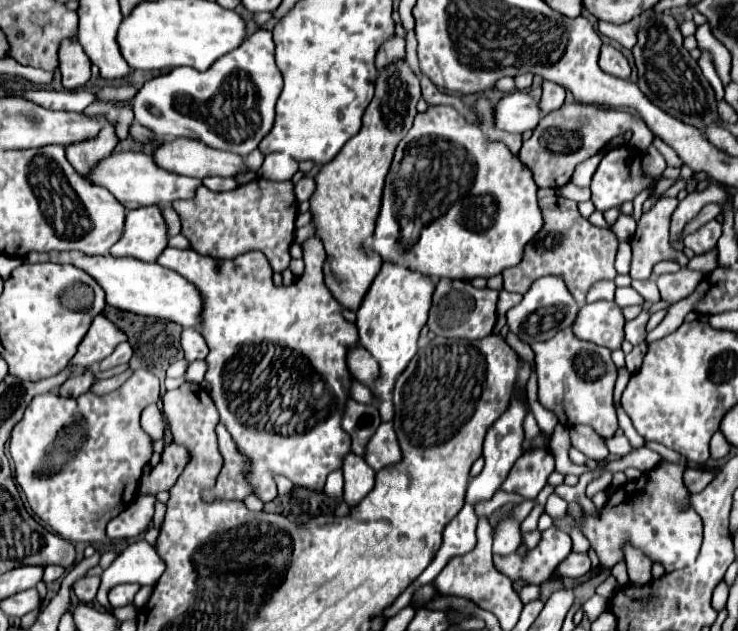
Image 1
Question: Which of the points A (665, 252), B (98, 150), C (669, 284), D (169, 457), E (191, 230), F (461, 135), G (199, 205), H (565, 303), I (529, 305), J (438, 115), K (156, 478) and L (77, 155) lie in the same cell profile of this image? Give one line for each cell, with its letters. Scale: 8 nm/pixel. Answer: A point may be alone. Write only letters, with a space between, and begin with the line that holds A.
A
B L
C
D K
E G
F J
H I

